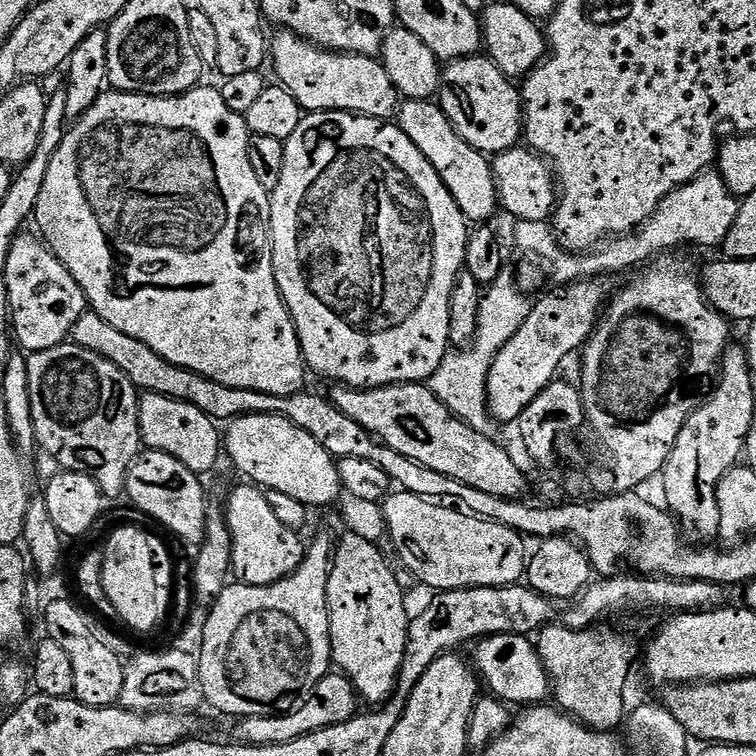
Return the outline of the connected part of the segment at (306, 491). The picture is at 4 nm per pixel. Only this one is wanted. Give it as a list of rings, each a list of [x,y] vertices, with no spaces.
[[[254,414],[236,417],[227,428],[222,436],[223,451],[253,485],[264,490],[278,490],[278,494],[295,498],[312,510],[324,508],[327,504],[335,505],[341,499],[336,457],[322,447],[318,438],[310,438],[310,434],[294,426],[294,422],[284,416]]]

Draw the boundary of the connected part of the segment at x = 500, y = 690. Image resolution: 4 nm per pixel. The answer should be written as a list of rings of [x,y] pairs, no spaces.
[[[489,636],[475,645],[476,653],[470,656],[474,671],[483,687],[508,706],[540,706],[549,699],[550,681],[537,645],[526,636]]]

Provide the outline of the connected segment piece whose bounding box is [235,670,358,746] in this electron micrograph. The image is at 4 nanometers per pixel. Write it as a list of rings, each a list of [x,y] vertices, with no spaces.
[[[339,670],[329,671],[314,686],[314,690],[305,698],[303,704],[295,712],[281,712],[279,716],[246,716],[239,721],[235,739],[241,744],[257,744],[258,746],[274,746],[278,742],[294,742],[294,738],[302,738],[311,732],[322,730],[326,726],[341,724],[357,715],[358,697],[356,688],[348,677]]]

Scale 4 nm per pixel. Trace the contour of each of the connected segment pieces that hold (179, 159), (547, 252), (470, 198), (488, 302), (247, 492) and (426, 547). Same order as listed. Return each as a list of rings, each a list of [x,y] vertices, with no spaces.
[[[197,86],[188,92],[182,93],[181,96],[140,96],[137,92],[104,91],[98,98],[98,102],[94,102],[94,106],[90,106],[90,110],[86,110],[86,114],[82,114],[80,119],[71,125],[72,129],[61,138],[60,145],[53,150],[52,157],[48,160],[48,169],[44,172],[44,181],[40,184],[40,193],[34,196],[34,224],[36,220],[37,226],[40,227],[38,229],[39,235],[44,243],[48,245],[48,249],[61,260],[66,266],[66,270],[70,270],[70,274],[78,282],[78,286],[82,286],[84,296],[88,300],[89,309],[97,312],[106,322],[110,322],[110,326],[114,326],[114,330],[122,330],[122,334],[130,334],[130,338],[138,338],[138,342],[150,346],[150,350],[154,350],[158,354],[162,354],[162,358],[166,358],[166,362],[174,362],[174,366],[182,366],[186,370],[194,370],[214,382],[222,382],[222,386],[241,388],[242,390],[258,390],[262,394],[270,394],[271,396],[292,396],[296,392],[305,391],[304,376],[306,377],[306,365],[304,355],[300,349],[300,339],[296,333],[296,323],[292,321],[290,310],[284,305],[284,299],[278,290],[278,282],[276,281],[276,271],[272,261],[272,227],[270,226],[272,202],[270,194],[262,186],[262,182],[258,182],[258,178],[250,166],[250,158],[248,157],[248,138],[250,133],[243,115],[230,110],[230,106],[226,106],[219,87],[204,87]]]
[[[709,170],[701,172],[690,183],[683,184],[678,190],[662,198],[662,202],[658,202],[658,210],[654,210],[654,214],[650,214],[647,222],[640,225],[636,231],[609,239],[587,254],[569,252],[561,246],[553,225],[547,220],[519,221],[515,225],[516,244],[524,254],[531,254],[537,261],[543,262],[551,279],[553,276],[556,279],[555,283],[563,286],[574,284],[577,280],[616,276],[619,272],[631,273],[647,265],[655,257],[684,250],[687,244],[693,244],[696,248],[719,249],[726,234],[730,234],[730,226],[734,226],[734,218],[738,218],[740,205],[741,201],[732,195],[719,171]]]
[[[404,100],[398,109],[398,123],[401,130],[426,154],[430,166],[438,170],[442,182],[450,190],[454,202],[462,214],[472,222],[488,222],[498,212],[496,184],[492,181],[492,166],[489,157],[470,146],[454,130],[454,126],[440,109],[439,103],[432,100]]]
[[[511,271],[503,272],[480,297],[476,339],[463,350],[456,350],[445,356],[438,370],[432,375],[430,381],[432,393],[457,419],[466,421],[471,428],[484,430],[487,429],[487,424],[490,424],[488,375],[494,358],[502,350],[502,346],[506,346],[506,342],[510,342],[510,338],[518,334],[522,322],[526,322],[526,303],[524,304],[523,294],[525,295],[518,287],[513,273],[511,276]]]
[[[244,482],[228,496],[226,515],[232,535],[232,572],[237,581],[250,586],[266,586],[285,580],[304,560],[305,541],[300,541],[293,529],[282,526],[282,521],[270,510],[267,495],[259,487]]]
[[[403,490],[393,491],[382,505],[384,526],[388,538],[392,538],[392,548],[413,581],[430,586],[436,592],[449,592],[459,588],[501,588],[519,584],[526,576],[525,537],[498,522],[483,520],[477,516],[458,514],[458,510],[447,508],[445,504],[410,494]]]

